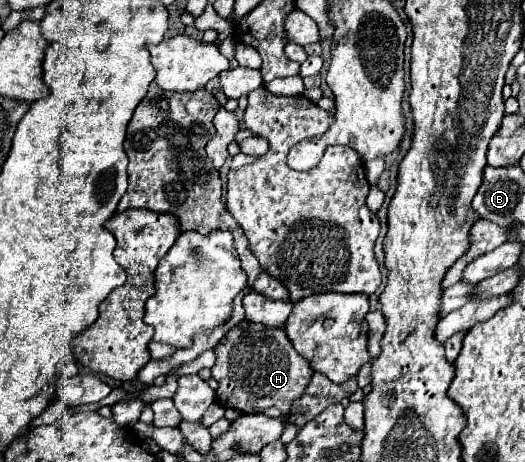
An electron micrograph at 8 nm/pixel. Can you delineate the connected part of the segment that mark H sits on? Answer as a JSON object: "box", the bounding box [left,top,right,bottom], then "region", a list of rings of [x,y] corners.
{"box":[212,324,314,416],"region":[[[250,324],[248,332],[230,332],[228,338],[214,348],[214,352],[216,364],[212,366],[212,378],[218,382],[216,400],[222,408],[230,406],[244,414],[276,406],[286,416],[292,404],[304,396],[314,374],[310,364],[298,356],[282,328]]]}

